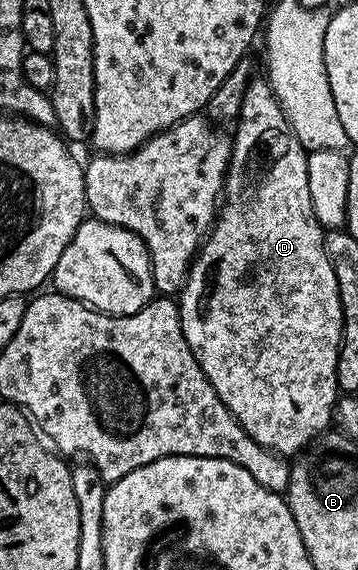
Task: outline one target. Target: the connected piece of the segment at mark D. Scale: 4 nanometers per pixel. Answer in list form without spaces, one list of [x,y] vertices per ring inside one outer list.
[[[251,77],[242,107],[232,130],[230,144],[230,166],[226,170],[226,180],[220,195],[220,205],[216,217],[202,243],[190,270],[186,274],[186,283],[177,295],[178,315],[182,321],[184,340],[188,340],[188,348],[192,348],[192,356],[200,364],[204,376],[216,388],[220,400],[232,412],[232,416],[256,440],[256,444],[267,446],[276,454],[297,456],[320,434],[331,429],[334,422],[334,407],[338,405],[340,391],[338,389],[338,349],[342,346],[342,305],[340,292],[336,284],[336,272],[332,268],[330,258],[326,255],[324,227],[316,220],[316,212],[312,212],[312,196],[308,192],[307,151],[295,136],[294,129],[282,111],[282,103],[276,100],[274,87],[265,77]]]

